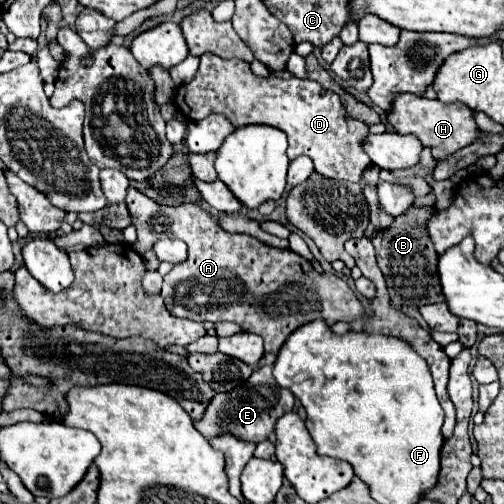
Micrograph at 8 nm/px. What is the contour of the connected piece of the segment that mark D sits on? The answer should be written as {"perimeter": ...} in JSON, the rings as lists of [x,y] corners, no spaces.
{"perimeter":[[[202,55],[200,67],[194,79],[180,85],[174,95],[174,105],[188,121],[200,121],[206,115],[222,113],[234,127],[262,123],[278,127],[288,135],[290,161],[298,155],[308,155],[320,175],[338,181],[360,181],[360,173],[372,165],[364,151],[364,139],[368,137],[368,125],[352,119],[342,109],[340,97],[326,91],[320,83],[310,79],[276,79],[258,77],[252,73],[250,63],[242,59],[220,59],[218,55]]]}

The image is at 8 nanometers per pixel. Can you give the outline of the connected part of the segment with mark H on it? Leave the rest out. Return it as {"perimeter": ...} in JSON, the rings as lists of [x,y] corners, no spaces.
{"perimeter":[[[410,93],[396,95],[386,119],[398,133],[414,133],[422,145],[434,151],[436,159],[448,159],[458,149],[470,145],[478,133],[472,109],[464,107],[464,103],[440,103],[438,99],[426,99]]]}

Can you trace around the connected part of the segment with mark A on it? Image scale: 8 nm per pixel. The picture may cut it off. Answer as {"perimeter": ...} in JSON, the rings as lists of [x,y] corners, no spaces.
{"perimeter":[[[134,187],[128,189],[126,205],[132,215],[132,225],[138,231],[138,239],[132,243],[132,249],[144,255],[158,239],[174,237],[182,239],[188,245],[188,259],[172,267],[168,275],[164,275],[162,297],[172,315],[192,319],[192,321],[232,321],[238,323],[244,331],[256,333],[264,339],[264,349],[268,353],[278,353],[286,337],[300,325],[310,323],[314,319],[326,319],[328,325],[336,321],[356,321],[364,317],[364,307],[346,285],[334,273],[318,273],[310,261],[296,255],[290,249],[270,247],[246,233],[228,233],[220,227],[220,221],[210,211],[202,209],[196,203],[180,203],[176,207],[164,207]]]}

